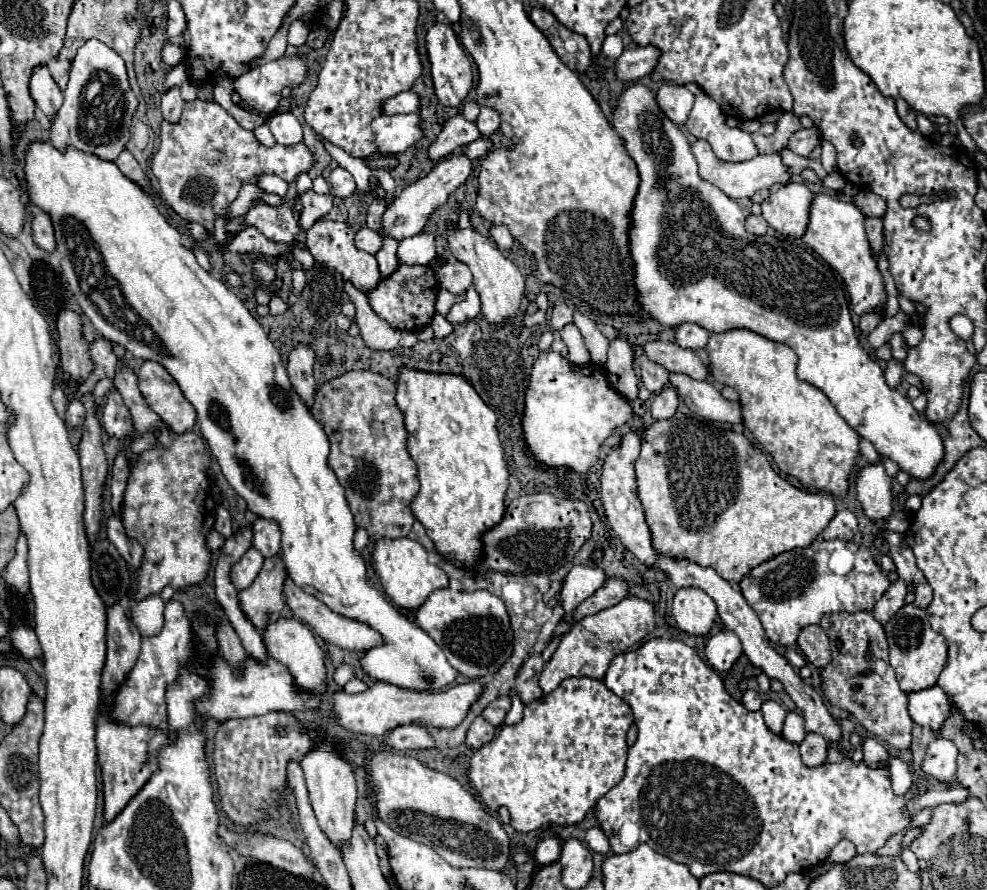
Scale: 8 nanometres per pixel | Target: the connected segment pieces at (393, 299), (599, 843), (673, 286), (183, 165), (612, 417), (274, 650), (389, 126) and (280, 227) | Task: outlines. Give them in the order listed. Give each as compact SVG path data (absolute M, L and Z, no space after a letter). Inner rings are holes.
M400 265L390 279L382 279L374 291L368 293L368 301L378 317L388 321L396 329L406 331L420 331L426 327L434 315L434 301L436 301L436 279L430 267L410 267Z
M600 827L586 831L586 843L596 853L610 853L610 839L606 837L606 833Z
M642 83L626 87L618 97L612 127L624 139L628 155L636 161L640 173L640 187L632 211L634 227L630 229L630 251L634 255L634 283L640 293L638 303L642 303L642 309L666 327L696 323L710 333L748 329L770 341L788 345L798 355L798 379L818 387L860 437L868 439L882 457L896 461L900 469L912 477L930 477L944 457L942 437L904 395L888 387L878 361L874 361L858 341L844 285L838 275L816 255L790 241L770 235L764 235L764 239L748 235L744 229L746 217L738 203L698 177L698 163L684 133L666 119L650 87Z
M200 99L184 105L184 113L176 125L170 125L166 121L162 123L160 149L154 153L154 157L150 161L150 169L160 183L158 195L182 219L196 221L208 231L212 231L216 215L224 217L228 205L236 199L238 189L244 181L256 183L256 177L262 173L276 173L284 181L294 181L302 171L308 171L310 167L312 167L312 155L304 143L300 143L298 147L282 147L282 145L264 147L256 141L254 133L242 129L236 123L236 119L226 109L222 109L216 101L200 101Z
M542 353L530 373L530 385L526 389L526 415L522 419L526 441L530 451L534 451L534 457L540 463L546 463L546 467L572 467L574 471L588 471L600 453L600 445L610 433L628 423L634 417L628 401L620 397L614 389L608 387L606 381L606 369L600 365L590 363L588 367L576 367L568 363L560 353Z
M278 619L276 623L270 623L270 627L264 629L262 637L266 641L268 653L274 659L278 659L280 663L286 663L286 667L294 675L296 685L300 685L302 689L314 691L314 693L324 693L324 687L326 687L326 683L324 683L324 679L326 679L324 653L322 653L322 647L318 645L314 633L304 623L300 623L296 619Z
M416 113L410 115L380 115L372 121L372 131L376 135L378 151L382 155L396 155L406 151L422 137L422 129L418 127L420 117Z
M282 201L276 207L258 203L246 215L246 225L258 227L260 233L264 233L270 241L276 243L294 243L298 241L300 233L296 211L288 201Z

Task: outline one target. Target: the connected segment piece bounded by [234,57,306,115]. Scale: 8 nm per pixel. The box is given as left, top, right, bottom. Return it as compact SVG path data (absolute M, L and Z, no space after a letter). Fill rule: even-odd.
M282 57L250 69L234 81L234 91L258 113L274 113L282 87L294 87L306 79L306 59Z

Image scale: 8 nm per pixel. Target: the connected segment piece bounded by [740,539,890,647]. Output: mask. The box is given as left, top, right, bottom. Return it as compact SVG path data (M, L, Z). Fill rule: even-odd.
M816 539L812 545L804 549L792 549L780 553L778 557L758 565L750 571L748 577L742 579L740 589L752 609L756 609L758 619L766 631L766 637L776 645L794 645L796 635L802 627L820 623L824 615L832 613L856 613L856 611L872 611L876 601L888 591L890 579L876 565L874 557L864 545L856 545L852 541L820 541ZM836 549L852 549L856 555L854 567L848 575L836 575L828 567L828 559Z

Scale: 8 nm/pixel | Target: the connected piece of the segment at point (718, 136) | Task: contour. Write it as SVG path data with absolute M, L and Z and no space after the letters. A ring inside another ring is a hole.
M706 93L696 95L686 129L696 137L710 143L714 155L728 163L742 163L758 155L756 145L742 129L732 129L726 123L722 109Z

